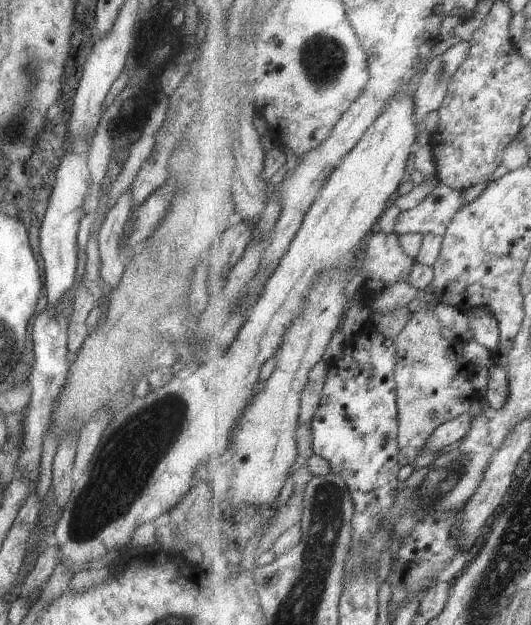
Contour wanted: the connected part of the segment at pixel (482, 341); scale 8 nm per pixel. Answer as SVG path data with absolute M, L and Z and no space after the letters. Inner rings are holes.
M484 307L471 308L466 315L469 328L475 336L474 340L495 356L500 340L500 329L496 317Z

